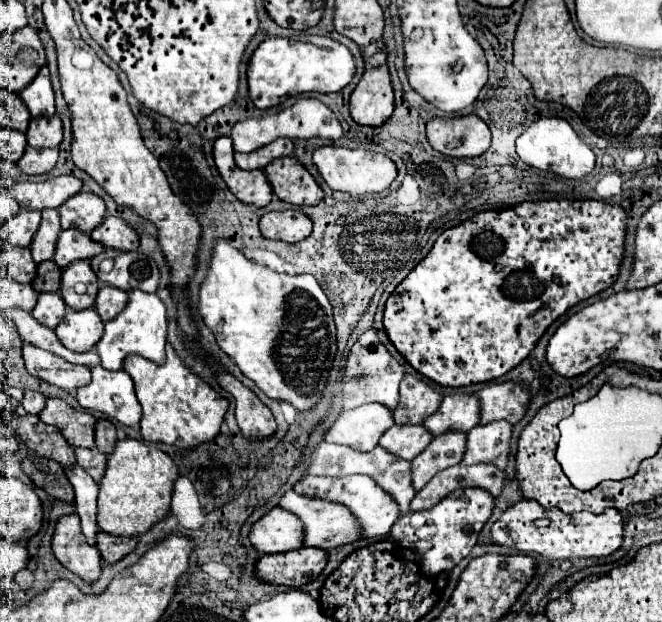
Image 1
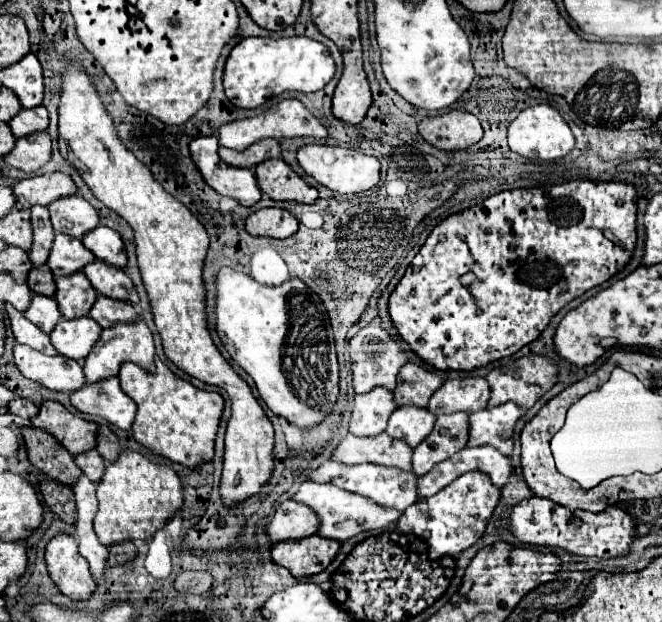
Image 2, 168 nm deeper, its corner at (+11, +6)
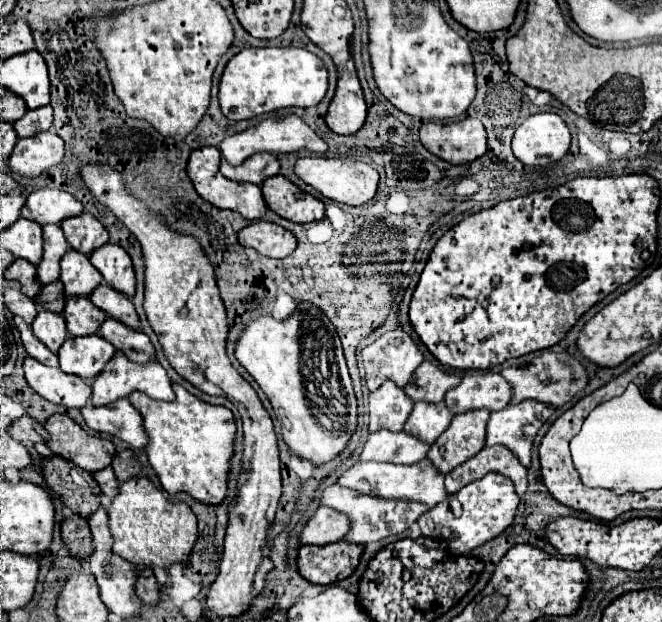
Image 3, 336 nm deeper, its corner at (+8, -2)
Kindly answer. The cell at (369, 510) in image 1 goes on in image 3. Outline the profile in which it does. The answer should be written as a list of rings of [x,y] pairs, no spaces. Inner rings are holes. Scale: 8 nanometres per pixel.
[[[422,459],[414,465],[396,465],[396,463],[356,463],[352,469],[348,469],[340,479],[338,485],[352,487],[360,493],[380,495],[386,499],[416,499],[420,503],[426,503],[430,507],[438,505],[448,497],[448,491],[444,487],[444,473],[440,473],[430,459]]]

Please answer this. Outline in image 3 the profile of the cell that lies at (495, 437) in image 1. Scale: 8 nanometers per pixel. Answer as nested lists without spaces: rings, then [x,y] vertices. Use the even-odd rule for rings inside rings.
[[[536,399],[494,411],[486,429],[486,445],[506,445],[518,455],[524,467],[530,467],[534,437],[554,411],[556,407],[540,403]]]

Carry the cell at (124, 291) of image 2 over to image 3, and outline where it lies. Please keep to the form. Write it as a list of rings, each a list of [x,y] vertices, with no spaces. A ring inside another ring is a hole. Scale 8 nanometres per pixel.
[[[100,285],[90,295],[90,301],[98,309],[102,309],[104,313],[108,313],[110,317],[122,321],[126,327],[132,327],[132,329],[138,329],[140,327],[140,321],[138,321],[138,315],[134,311],[132,301],[126,295],[120,295],[116,289],[112,289],[108,285]]]

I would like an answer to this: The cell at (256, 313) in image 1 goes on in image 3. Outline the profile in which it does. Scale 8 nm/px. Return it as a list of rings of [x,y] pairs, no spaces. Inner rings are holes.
[[[298,303],[296,313],[284,321],[276,321],[274,317],[258,317],[256,321],[250,321],[236,343],[236,359],[270,399],[272,409],[282,425],[282,437],[292,455],[314,465],[324,465],[346,449],[358,425],[358,405],[344,361],[340,337],[334,325],[318,307],[310,303]]]

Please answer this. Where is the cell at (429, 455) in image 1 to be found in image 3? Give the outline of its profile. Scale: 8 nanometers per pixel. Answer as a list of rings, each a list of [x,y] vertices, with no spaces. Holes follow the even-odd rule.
[[[488,409],[456,415],[450,427],[432,443],[428,459],[432,459],[442,473],[450,473],[454,467],[474,457],[486,445],[488,417]]]

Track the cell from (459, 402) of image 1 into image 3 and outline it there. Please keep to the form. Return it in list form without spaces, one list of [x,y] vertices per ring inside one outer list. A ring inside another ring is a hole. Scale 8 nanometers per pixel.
[[[500,373],[466,375],[458,387],[448,391],[446,405],[454,413],[466,413],[472,409],[498,411],[512,399],[512,387]]]

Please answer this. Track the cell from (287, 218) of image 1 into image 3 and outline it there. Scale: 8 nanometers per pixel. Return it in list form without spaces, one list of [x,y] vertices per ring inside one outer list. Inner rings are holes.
[[[256,221],[238,233],[238,241],[244,247],[256,249],[260,255],[282,259],[296,249],[296,237],[284,227],[268,221]]]

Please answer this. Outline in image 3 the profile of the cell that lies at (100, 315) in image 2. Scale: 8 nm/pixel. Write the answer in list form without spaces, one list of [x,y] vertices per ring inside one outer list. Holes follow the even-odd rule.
[[[108,317],[104,327],[100,327],[100,335],[116,347],[116,351],[124,353],[130,361],[138,365],[146,365],[148,361],[156,359],[156,351],[150,343],[150,339],[140,333],[138,329],[124,327],[124,323]]]

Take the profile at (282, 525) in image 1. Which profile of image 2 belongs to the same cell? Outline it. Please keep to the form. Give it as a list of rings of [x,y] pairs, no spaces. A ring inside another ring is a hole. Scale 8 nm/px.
[[[283,501],[273,519],[267,525],[267,537],[271,541],[289,541],[289,539],[303,539],[311,537],[317,531],[317,517],[309,507],[301,503]]]

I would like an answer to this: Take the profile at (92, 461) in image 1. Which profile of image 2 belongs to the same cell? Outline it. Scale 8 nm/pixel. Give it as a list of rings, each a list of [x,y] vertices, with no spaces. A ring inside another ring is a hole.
[[[95,449],[75,455],[75,463],[81,467],[81,471],[83,471],[91,481],[99,481],[101,475],[103,475],[103,471],[105,471],[105,461],[103,461],[103,457],[101,457]]]

